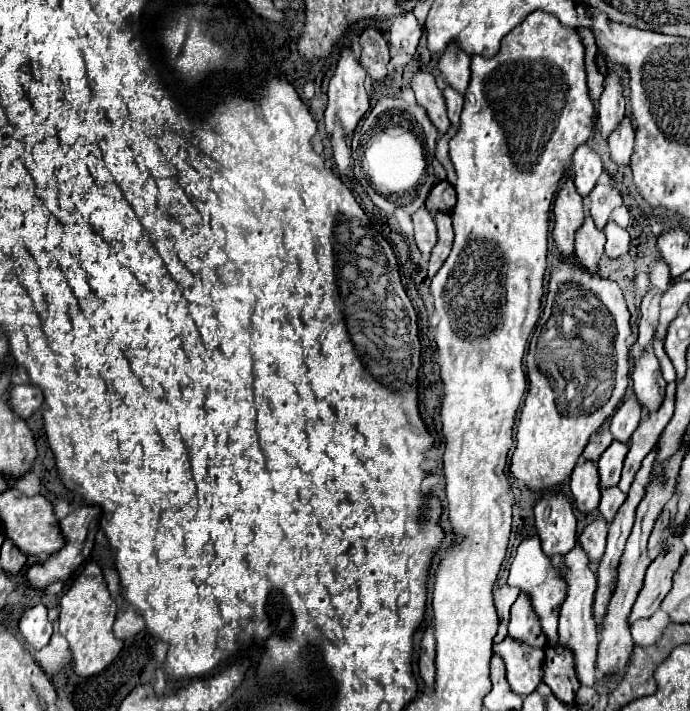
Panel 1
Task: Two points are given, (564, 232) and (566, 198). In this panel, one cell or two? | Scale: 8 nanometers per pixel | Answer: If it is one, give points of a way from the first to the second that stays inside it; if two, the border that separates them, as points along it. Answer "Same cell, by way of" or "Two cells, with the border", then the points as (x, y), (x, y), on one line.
Same cell, by way of (562, 216)

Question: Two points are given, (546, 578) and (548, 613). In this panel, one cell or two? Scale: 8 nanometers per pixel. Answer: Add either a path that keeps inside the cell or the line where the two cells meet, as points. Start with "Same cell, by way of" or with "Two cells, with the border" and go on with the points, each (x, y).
Same cell, by way of (543, 595)

